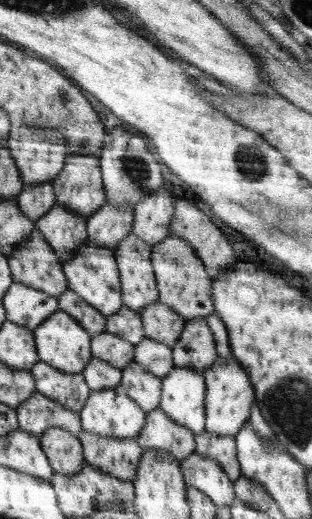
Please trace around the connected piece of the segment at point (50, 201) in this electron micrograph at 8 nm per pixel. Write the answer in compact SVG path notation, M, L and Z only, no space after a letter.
M44 182L34 187L24 186L16 199L21 211L34 222L44 218L57 204L52 182Z

